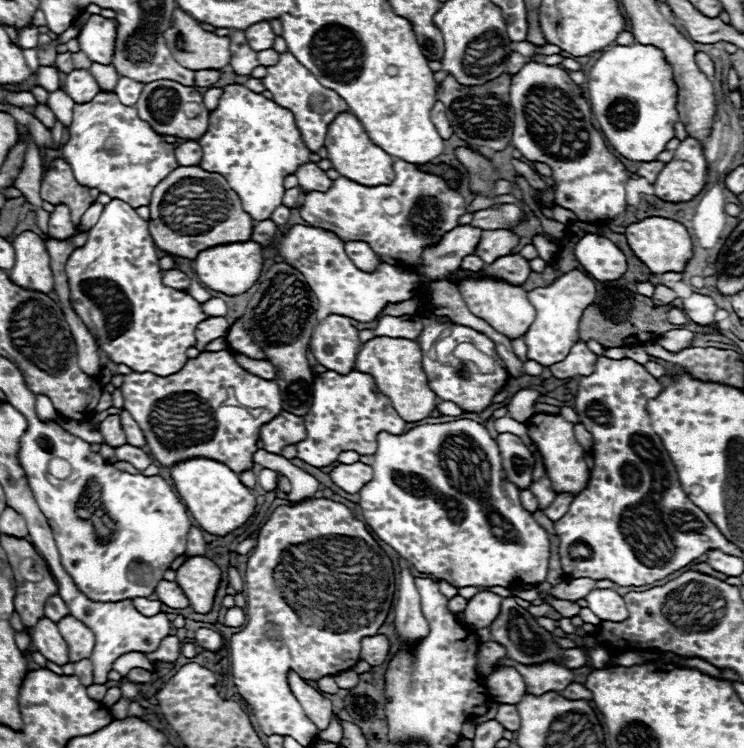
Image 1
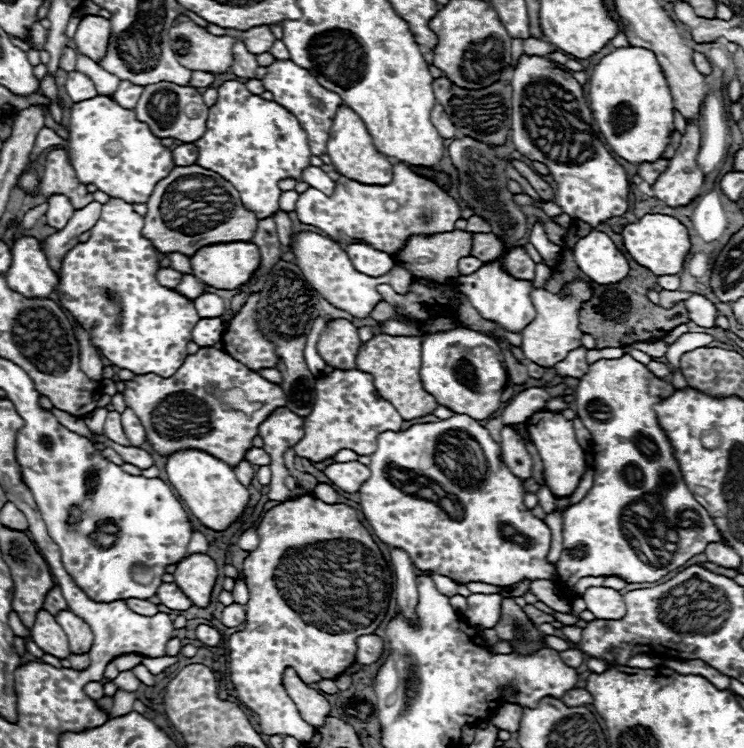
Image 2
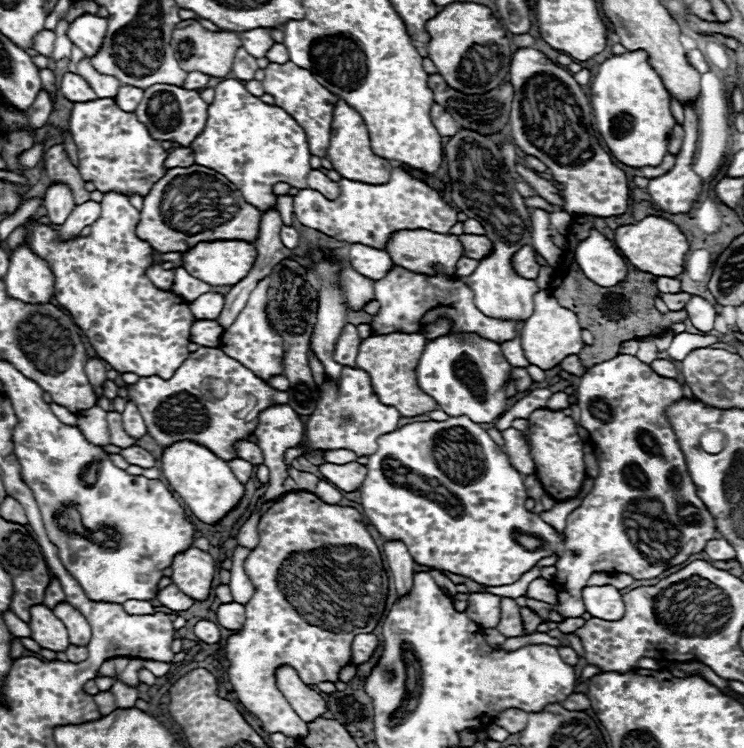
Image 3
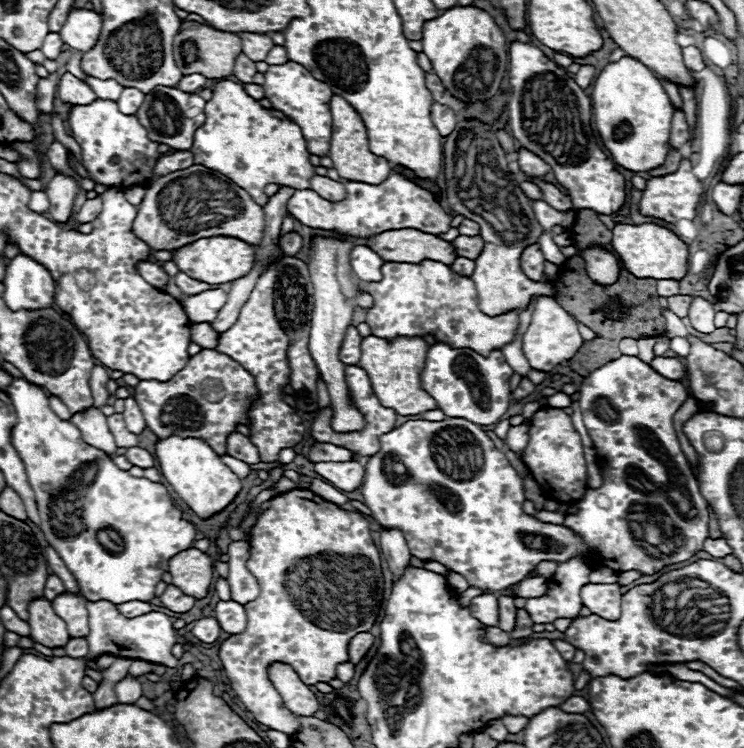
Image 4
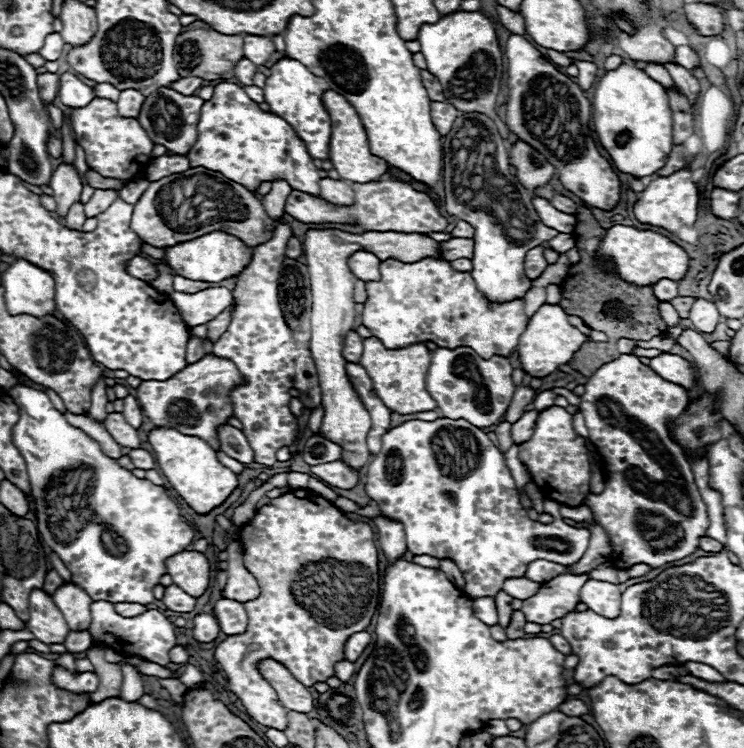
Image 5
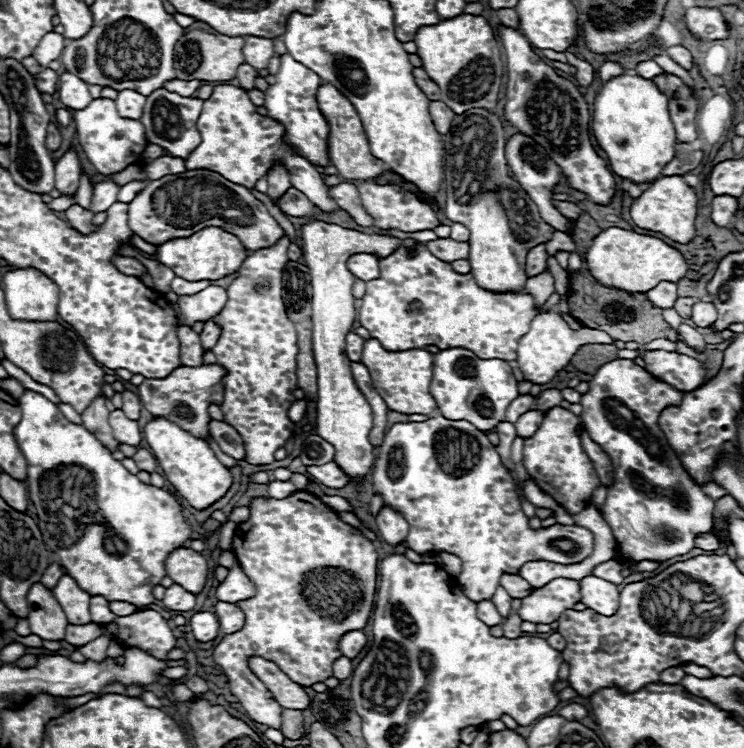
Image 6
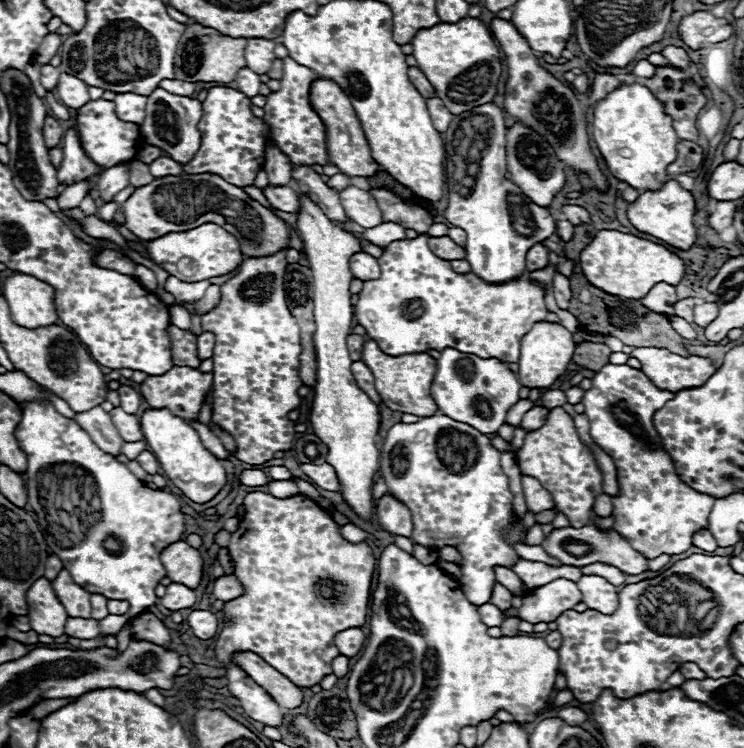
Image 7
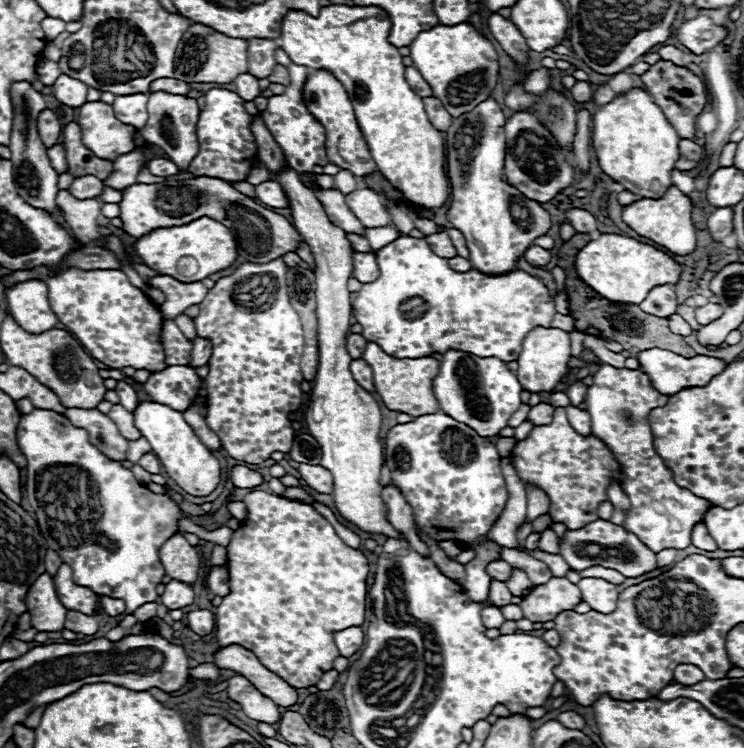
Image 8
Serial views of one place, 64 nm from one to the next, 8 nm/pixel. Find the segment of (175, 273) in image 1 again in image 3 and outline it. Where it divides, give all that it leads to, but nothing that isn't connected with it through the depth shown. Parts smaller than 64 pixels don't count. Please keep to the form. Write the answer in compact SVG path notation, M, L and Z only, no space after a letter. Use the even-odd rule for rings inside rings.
M152 266L148 270L148 278L162 290L170 290L174 284L174 270L162 270L162 266Z

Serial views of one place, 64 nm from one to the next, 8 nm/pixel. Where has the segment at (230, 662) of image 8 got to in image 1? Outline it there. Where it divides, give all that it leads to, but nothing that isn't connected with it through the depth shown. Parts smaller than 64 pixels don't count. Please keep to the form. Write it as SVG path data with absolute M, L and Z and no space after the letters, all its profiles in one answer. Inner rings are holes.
M288 672L288 684L296 700L302 704L306 716L318 726L318 730L326 730L332 718L332 702L322 696L320 690L312 688L302 680L296 672Z

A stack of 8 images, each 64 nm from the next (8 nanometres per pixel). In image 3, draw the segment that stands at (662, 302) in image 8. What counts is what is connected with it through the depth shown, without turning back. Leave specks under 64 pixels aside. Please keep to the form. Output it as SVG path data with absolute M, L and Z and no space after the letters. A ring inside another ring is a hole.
M660 276L656 282L658 282L658 292L662 292L662 294L666 294L666 292L680 292L680 280L678 278Z

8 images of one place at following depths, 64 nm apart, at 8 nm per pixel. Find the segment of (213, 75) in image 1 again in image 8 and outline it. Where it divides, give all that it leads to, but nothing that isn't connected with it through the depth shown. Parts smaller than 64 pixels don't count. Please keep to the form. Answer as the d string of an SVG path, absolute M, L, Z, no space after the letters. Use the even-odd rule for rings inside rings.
M160 78L160 80L154 80L150 84L150 92L158 92L158 90L186 96L190 92L190 84L186 84L182 80L176 80L176 78Z

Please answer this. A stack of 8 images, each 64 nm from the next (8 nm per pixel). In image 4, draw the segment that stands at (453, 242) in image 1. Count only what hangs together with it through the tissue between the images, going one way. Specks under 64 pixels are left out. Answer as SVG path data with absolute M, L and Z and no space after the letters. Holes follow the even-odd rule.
M412 228L388 230L374 240L360 242L374 248L384 260L402 260L406 264L420 264L422 260L442 260L444 264L454 264L456 248L452 242Z

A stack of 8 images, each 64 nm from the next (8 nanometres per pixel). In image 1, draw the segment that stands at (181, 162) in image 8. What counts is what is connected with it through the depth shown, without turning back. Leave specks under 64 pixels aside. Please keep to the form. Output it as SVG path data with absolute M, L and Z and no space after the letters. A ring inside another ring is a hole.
M156 80L144 84L142 96L138 98L138 116L146 120L158 134L178 136L186 140L198 140L206 134L208 128L208 110L202 104L202 94L196 88L178 84L174 80Z

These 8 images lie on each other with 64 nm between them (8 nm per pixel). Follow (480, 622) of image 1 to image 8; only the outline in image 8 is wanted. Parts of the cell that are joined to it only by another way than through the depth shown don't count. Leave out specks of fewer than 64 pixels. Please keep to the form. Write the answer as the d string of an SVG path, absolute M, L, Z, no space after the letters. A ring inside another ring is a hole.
M496 606L482 608L482 624L486 628L498 628L498 624L502 624L502 620L504 620L504 616L502 616L500 608L496 608Z

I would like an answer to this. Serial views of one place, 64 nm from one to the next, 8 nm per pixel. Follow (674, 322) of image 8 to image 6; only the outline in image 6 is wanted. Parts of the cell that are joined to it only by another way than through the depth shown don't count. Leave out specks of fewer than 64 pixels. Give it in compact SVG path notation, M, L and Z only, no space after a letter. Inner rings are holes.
M682 324L682 326L678 328L678 336L680 336L680 342L684 342L686 346L690 346L690 348L694 348L694 350L698 350L698 352L702 352L702 350L706 348L704 338L698 334L696 328L692 328L692 326L688 326L688 324Z

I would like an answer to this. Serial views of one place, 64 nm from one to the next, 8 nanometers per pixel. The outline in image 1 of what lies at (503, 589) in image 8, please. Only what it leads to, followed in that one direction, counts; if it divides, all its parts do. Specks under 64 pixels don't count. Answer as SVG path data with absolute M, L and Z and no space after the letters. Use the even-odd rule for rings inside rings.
M504 598L502 600L500 614L490 624L490 634L492 634L494 642L498 642L506 648L506 656L520 662L520 664L530 666L530 664L542 664L542 662L548 662L548 660L564 664L564 648L558 646L556 636L552 632L544 630L526 608L520 608L516 604L514 598Z

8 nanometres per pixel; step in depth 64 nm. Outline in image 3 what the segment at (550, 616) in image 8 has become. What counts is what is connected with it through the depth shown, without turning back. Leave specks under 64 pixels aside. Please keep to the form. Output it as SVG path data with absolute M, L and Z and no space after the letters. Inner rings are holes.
M620 354L612 360L600 362L580 378L576 404L580 408L580 422L590 432L590 442L598 460L600 474L596 476L594 488L588 492L582 504L574 508L566 518L566 552L556 562L558 572L552 580L558 592L558 600L562 600L560 606L550 606L527 598L526 606L542 618L548 618L548 610L558 610L568 618L578 618L580 614L584 614L586 608L582 602L582 588L586 580L596 572L630 574L634 580L650 580L660 576L664 570L686 562L692 554L702 552L708 540L718 538L714 518L696 494L676 436L664 416L664 410L680 398L682 388L678 380L658 376L648 364L628 354Z

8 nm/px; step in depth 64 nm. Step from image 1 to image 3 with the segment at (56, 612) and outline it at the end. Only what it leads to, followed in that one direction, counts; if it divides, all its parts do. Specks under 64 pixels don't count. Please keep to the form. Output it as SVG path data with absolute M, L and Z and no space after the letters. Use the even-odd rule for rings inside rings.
M52 578L52 580L50 580L50 584L48 584L48 588L46 588L44 604L52 610L52 608L56 608L60 602L64 602L64 592L62 592L62 586L58 584L58 580L56 580L56 578Z

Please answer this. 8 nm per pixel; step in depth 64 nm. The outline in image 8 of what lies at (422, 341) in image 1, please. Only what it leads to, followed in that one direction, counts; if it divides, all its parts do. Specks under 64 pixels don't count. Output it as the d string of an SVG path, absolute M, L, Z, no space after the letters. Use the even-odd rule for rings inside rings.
M448 350L442 354L440 372L432 382L432 392L442 412L488 438L498 436L498 432L508 426L508 418L520 406L522 386L516 374L498 358L480 358L468 352Z

